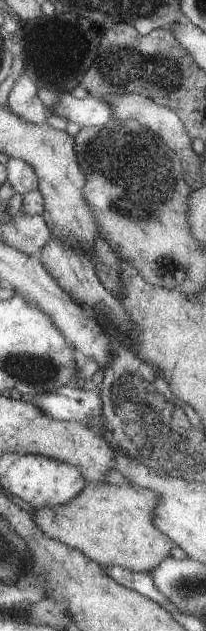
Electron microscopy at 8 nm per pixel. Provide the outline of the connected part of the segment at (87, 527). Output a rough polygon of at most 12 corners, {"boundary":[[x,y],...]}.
{"boundary":[[88,484],[32,509],[44,533],[103,566],[151,571],[177,543],[160,493]]}

